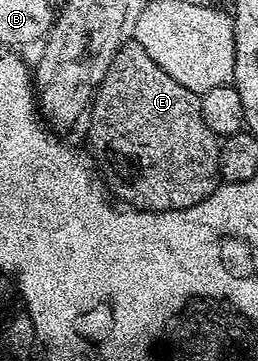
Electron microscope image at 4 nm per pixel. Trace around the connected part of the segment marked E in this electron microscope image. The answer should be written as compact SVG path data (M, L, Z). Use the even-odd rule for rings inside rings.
M127 42L119 49L105 74L105 78L99 84L99 91L95 93L95 99L89 109L92 148L90 151L93 153L94 159L101 165L102 171L105 173L106 183L116 201L132 208L145 208L149 212L172 212L173 210L185 210L197 206L205 198L212 196L220 187L219 146L221 140L220 137L213 134L213 130L209 130L209 126L205 126L205 118L201 118L199 98L200 93L181 86L181 82L177 82L177 78L169 78L169 74L165 74L165 70L161 70L161 66L157 66L157 62L153 62L153 58L149 58L149 54L145 54L145 50L139 44Z

